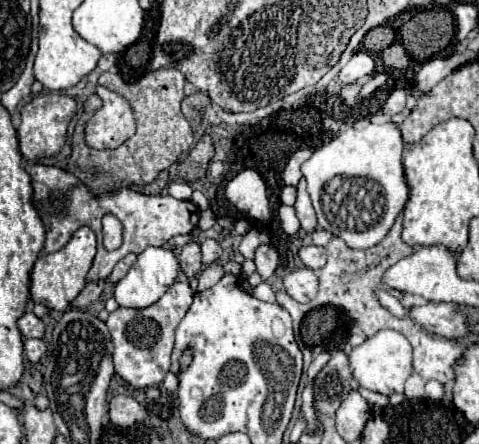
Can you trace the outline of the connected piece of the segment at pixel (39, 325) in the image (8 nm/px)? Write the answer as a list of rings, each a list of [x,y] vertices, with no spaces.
[[[26,310],[26,314],[18,320],[18,326],[24,338],[44,338],[46,324],[32,310]]]

